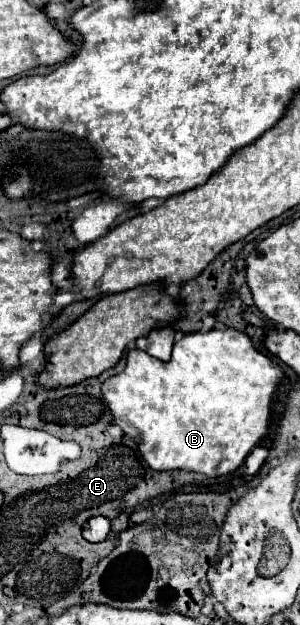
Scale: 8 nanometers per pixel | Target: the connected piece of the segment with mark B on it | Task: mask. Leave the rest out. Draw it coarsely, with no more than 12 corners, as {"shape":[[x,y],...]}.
{"shape":[[239,330],[103,382],[153,470],[235,472],[283,370]]}

